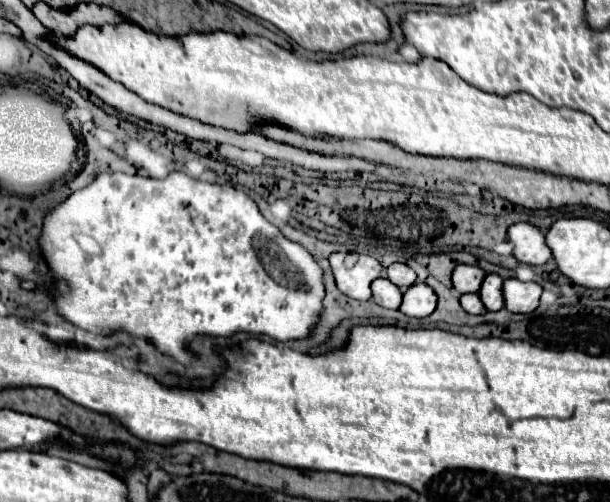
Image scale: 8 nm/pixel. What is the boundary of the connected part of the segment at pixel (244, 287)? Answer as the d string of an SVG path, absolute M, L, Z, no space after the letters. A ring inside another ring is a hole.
M121 172L113 174L99 174L89 186L83 190L73 192L65 202L55 206L45 216L45 226L41 234L41 248L45 254L45 260L51 268L51 274L57 278L79 278L79 282L65 282L69 286L69 292L55 292L55 300L59 306L59 312L73 324L91 330L91 332L113 332L117 328L123 328L135 336L151 338L165 354L175 356L179 362L187 364L193 358L183 348L185 342L191 338L191 334L213 334L213 336L229 336L233 332L249 332L249 334L267 334L275 340L293 340L303 338L309 334L313 324L317 322L317 316L321 312L321 300L325 294L323 288L323 272L319 264L311 258L311 254L301 248L299 244L287 240L271 222L267 222L257 204L241 190L235 190L231 186L219 186L219 184L207 184L199 182L195 178L189 178L183 172L171 172L167 178L143 178L143 176L127 176Z

